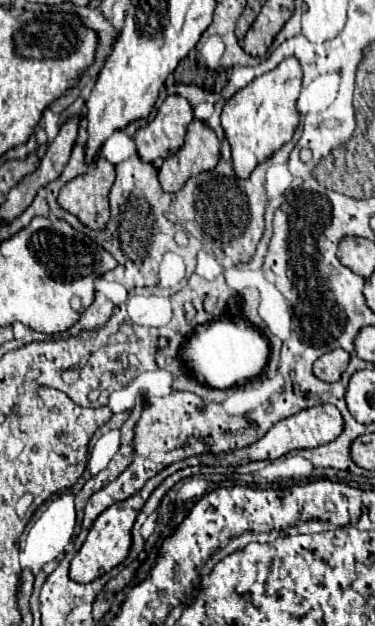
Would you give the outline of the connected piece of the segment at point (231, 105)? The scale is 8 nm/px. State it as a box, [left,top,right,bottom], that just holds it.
[221,56,303,178]

